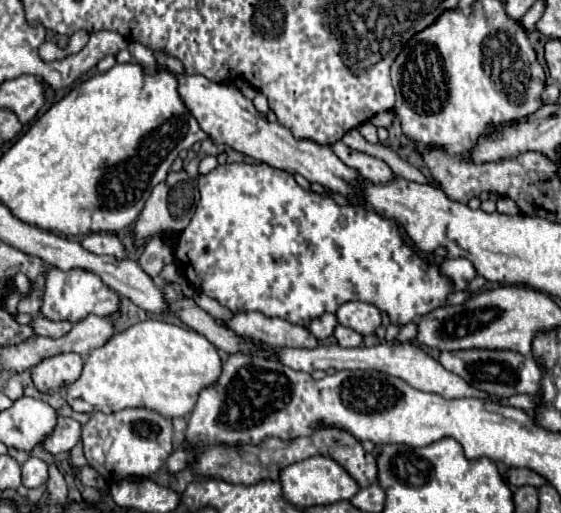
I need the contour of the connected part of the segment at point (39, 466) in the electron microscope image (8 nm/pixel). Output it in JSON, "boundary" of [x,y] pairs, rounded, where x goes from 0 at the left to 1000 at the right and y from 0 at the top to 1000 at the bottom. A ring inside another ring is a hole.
{"boundary":[[[53,891],[39,906],[39,945],[71,949],[71,945],[82,942],[82,934],[86,934],[86,906],[75,895]]]}

